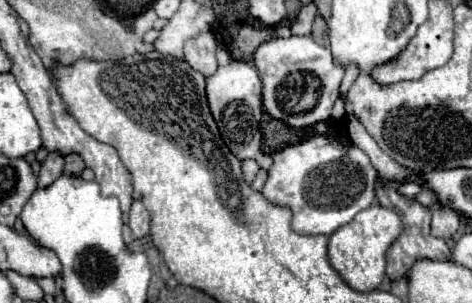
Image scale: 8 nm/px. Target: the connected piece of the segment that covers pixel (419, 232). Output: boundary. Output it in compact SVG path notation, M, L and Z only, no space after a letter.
M379 186L375 190L375 194L377 194L377 200L379 200L381 206L395 210L401 216L401 220L403 220L403 234L393 242L393 246L387 252L387 276L389 276L389 280L405 278L407 272L411 270L411 266L417 260L451 260L451 250L445 244L445 240L435 238L429 232L431 214L429 214L429 210L425 206L421 206L413 198L397 194L397 190L393 186Z

